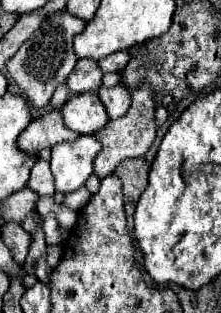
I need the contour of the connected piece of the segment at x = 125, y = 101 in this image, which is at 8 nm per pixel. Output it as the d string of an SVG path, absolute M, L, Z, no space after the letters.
M115 85L115 87L99 87L97 89L99 99L105 105L107 117L109 119L117 119L123 117L131 105L131 95L127 93L127 87L123 85Z

